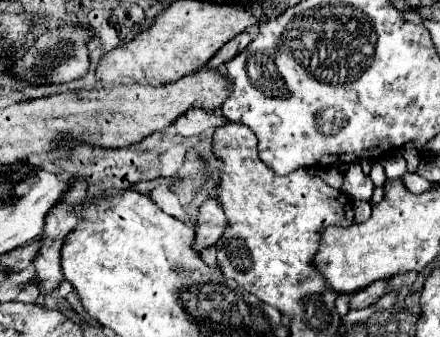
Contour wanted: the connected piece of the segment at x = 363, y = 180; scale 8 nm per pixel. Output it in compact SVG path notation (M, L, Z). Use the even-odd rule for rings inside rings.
M358 162L350 164L348 170L344 172L342 192L348 194L354 200L370 200L372 198L372 190L374 190L374 184L372 184L370 176L362 172L362 166Z

